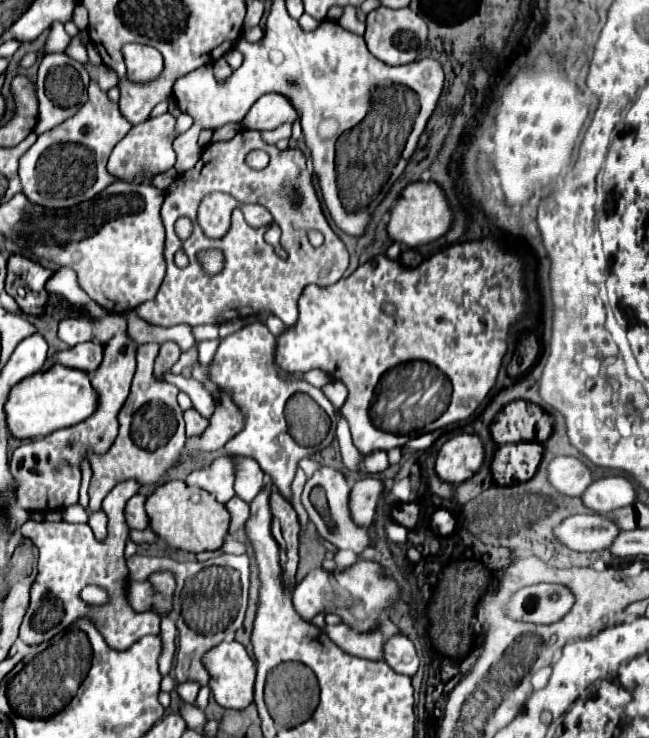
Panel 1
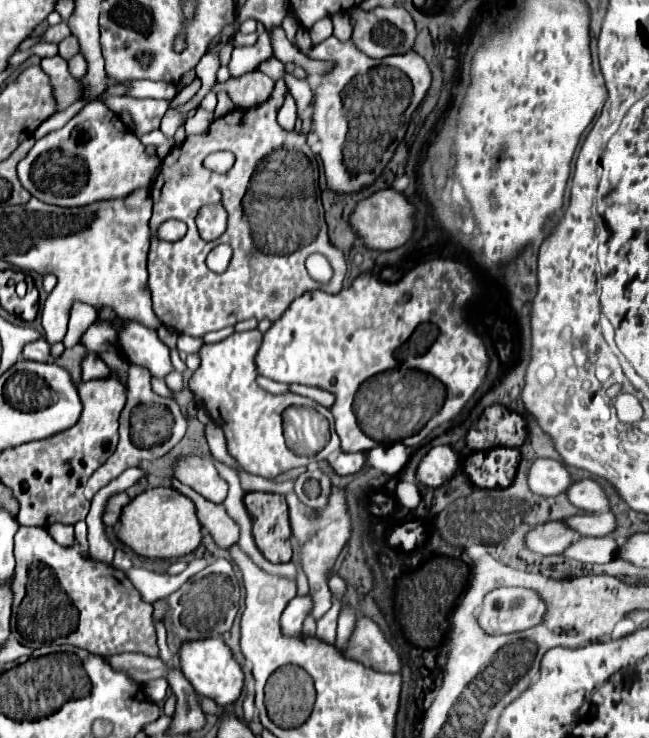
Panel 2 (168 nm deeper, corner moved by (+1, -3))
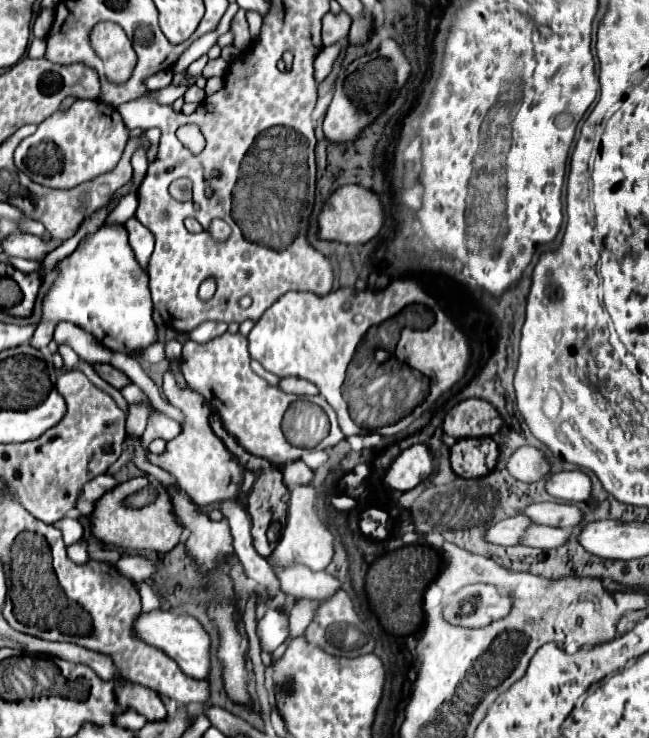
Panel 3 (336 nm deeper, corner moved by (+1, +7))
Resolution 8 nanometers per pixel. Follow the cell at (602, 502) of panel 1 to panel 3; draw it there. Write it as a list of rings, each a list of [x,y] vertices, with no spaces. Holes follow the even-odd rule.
[[[559,472],[547,478],[547,492],[563,502],[585,502],[591,498],[591,480],[585,472]]]

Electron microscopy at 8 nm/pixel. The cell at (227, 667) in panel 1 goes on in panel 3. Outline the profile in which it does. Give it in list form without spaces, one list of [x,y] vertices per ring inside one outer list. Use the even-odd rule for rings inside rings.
[[[155,610],[155,612],[149,612],[149,614],[141,614],[137,618],[137,628],[135,630],[137,630],[141,640],[153,644],[155,648],[159,648],[167,656],[171,656],[187,676],[201,678],[201,680],[209,678],[209,670],[211,670],[209,644],[211,644],[211,638],[205,632],[205,628],[197,622],[197,618],[187,616],[187,614],[177,616],[173,610],[169,610],[169,612]]]

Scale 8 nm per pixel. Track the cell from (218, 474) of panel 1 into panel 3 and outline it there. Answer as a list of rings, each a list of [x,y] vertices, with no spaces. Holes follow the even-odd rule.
[[[168,370],[163,378],[163,392],[175,408],[183,410],[187,422],[183,424],[183,432],[167,442],[167,450],[163,456],[149,454],[149,462],[165,468],[171,476],[177,478],[181,490],[185,490],[195,504],[213,504],[223,502],[225,498],[237,498],[241,492],[243,470],[231,452],[225,448],[223,440],[217,438],[209,426],[209,406],[203,396],[193,388],[181,388],[175,380],[175,374]]]

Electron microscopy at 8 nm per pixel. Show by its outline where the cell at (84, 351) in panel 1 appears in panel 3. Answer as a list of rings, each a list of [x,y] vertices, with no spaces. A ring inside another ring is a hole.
[[[93,364],[93,368],[95,368],[95,372],[97,372],[105,382],[109,382],[109,384],[115,386],[115,388],[123,388],[125,384],[129,384],[129,382],[127,382],[127,376],[125,376],[121,370],[113,368],[111,364]]]

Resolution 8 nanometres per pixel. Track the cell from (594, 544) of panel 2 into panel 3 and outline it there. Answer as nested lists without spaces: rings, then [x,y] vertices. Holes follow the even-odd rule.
[[[531,526],[529,534],[525,534],[521,544],[527,546],[537,546],[537,548],[559,548],[571,540],[573,532],[563,530],[563,528],[553,528],[553,526]]]

